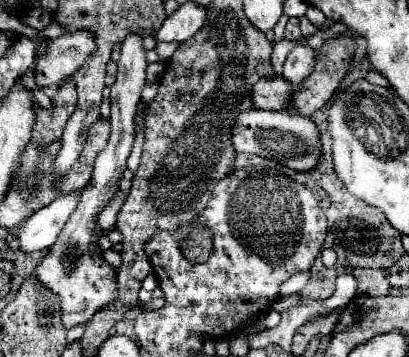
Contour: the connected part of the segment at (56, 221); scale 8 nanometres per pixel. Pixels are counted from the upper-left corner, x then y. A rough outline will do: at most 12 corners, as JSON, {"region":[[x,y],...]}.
{"region":[[80,193],[58,197],[28,217],[16,235],[22,253],[48,249]]}

